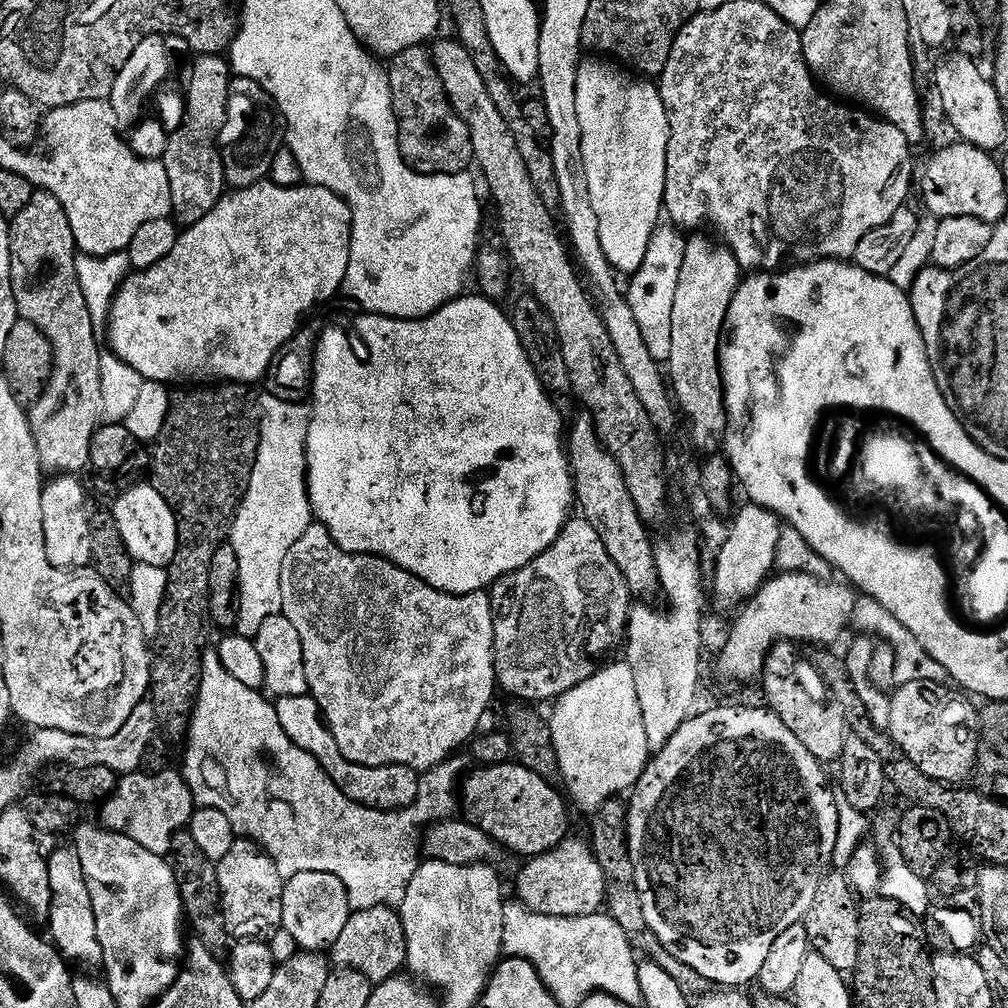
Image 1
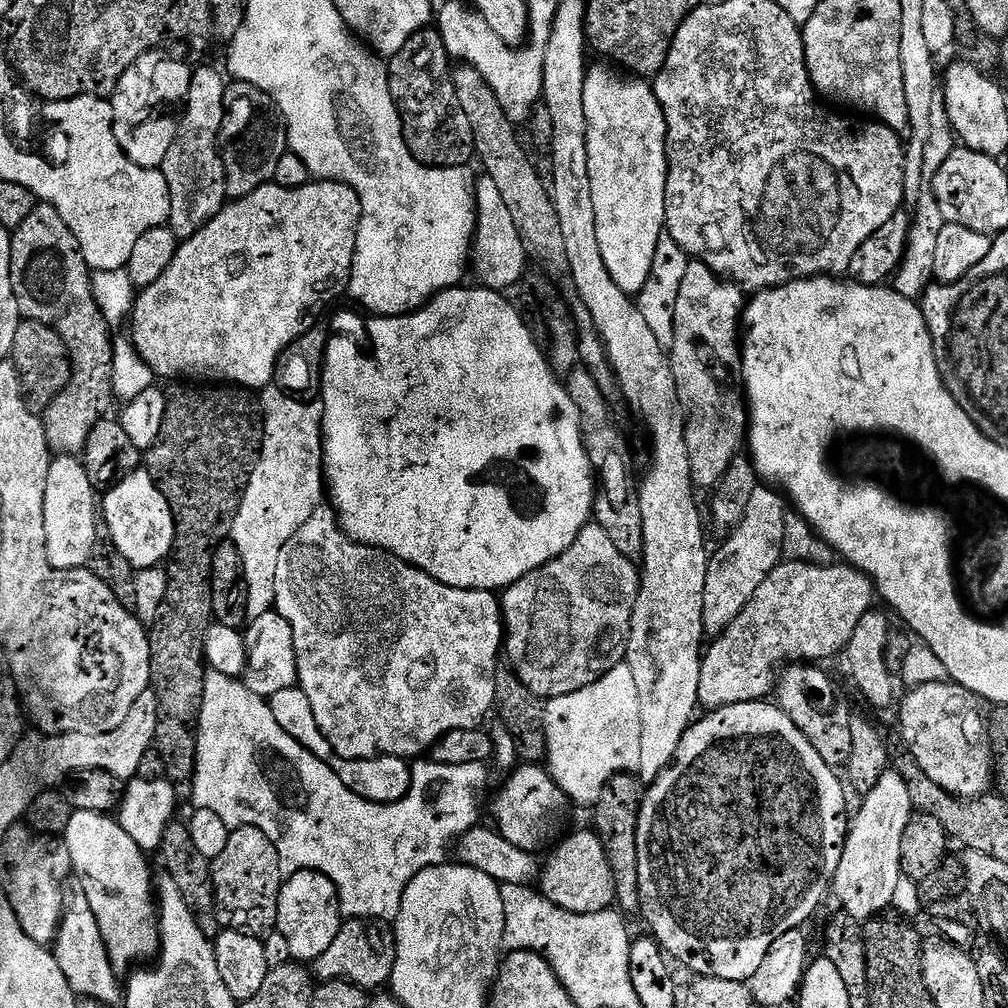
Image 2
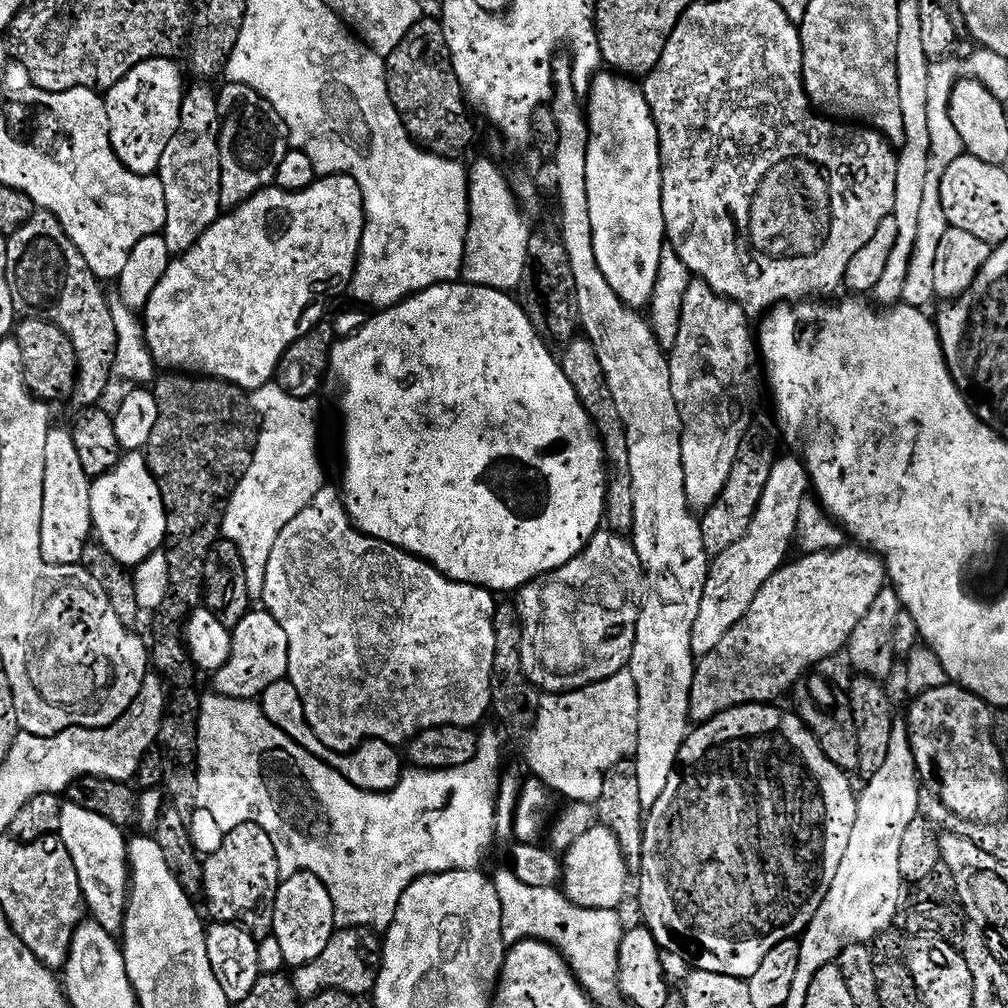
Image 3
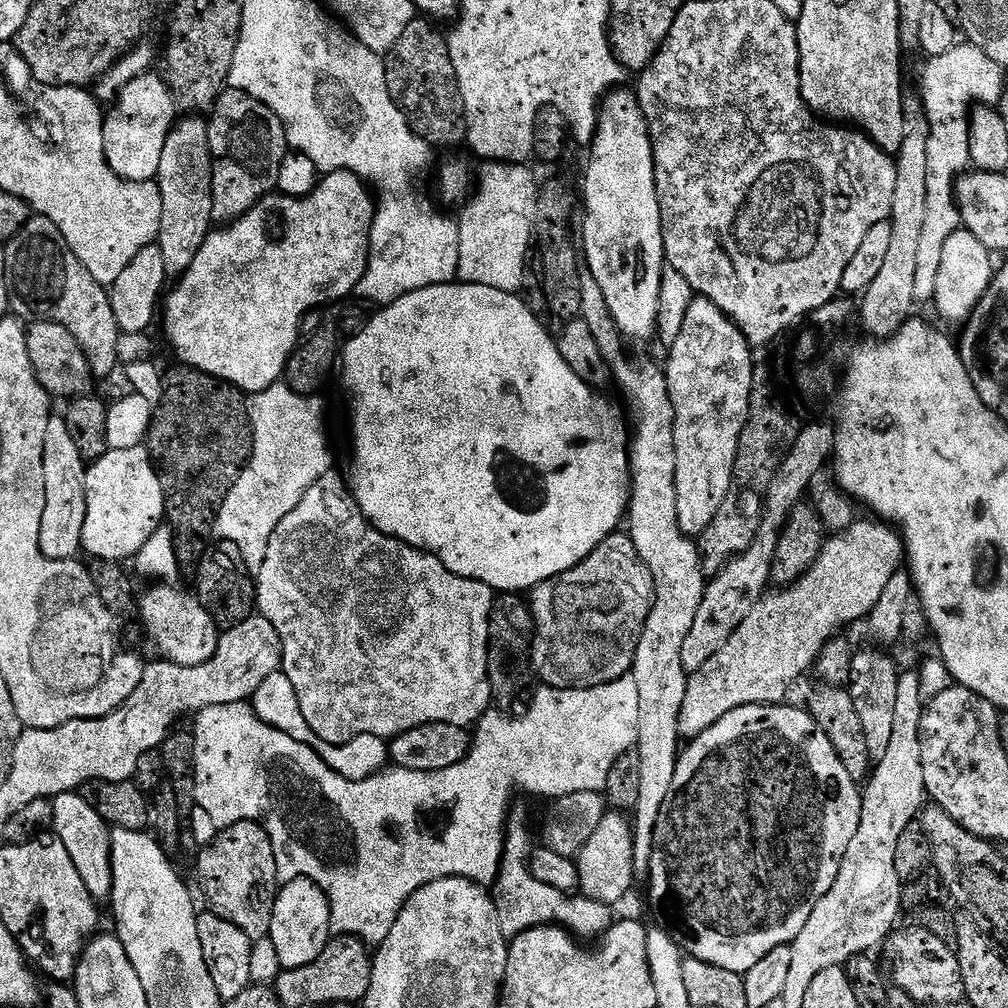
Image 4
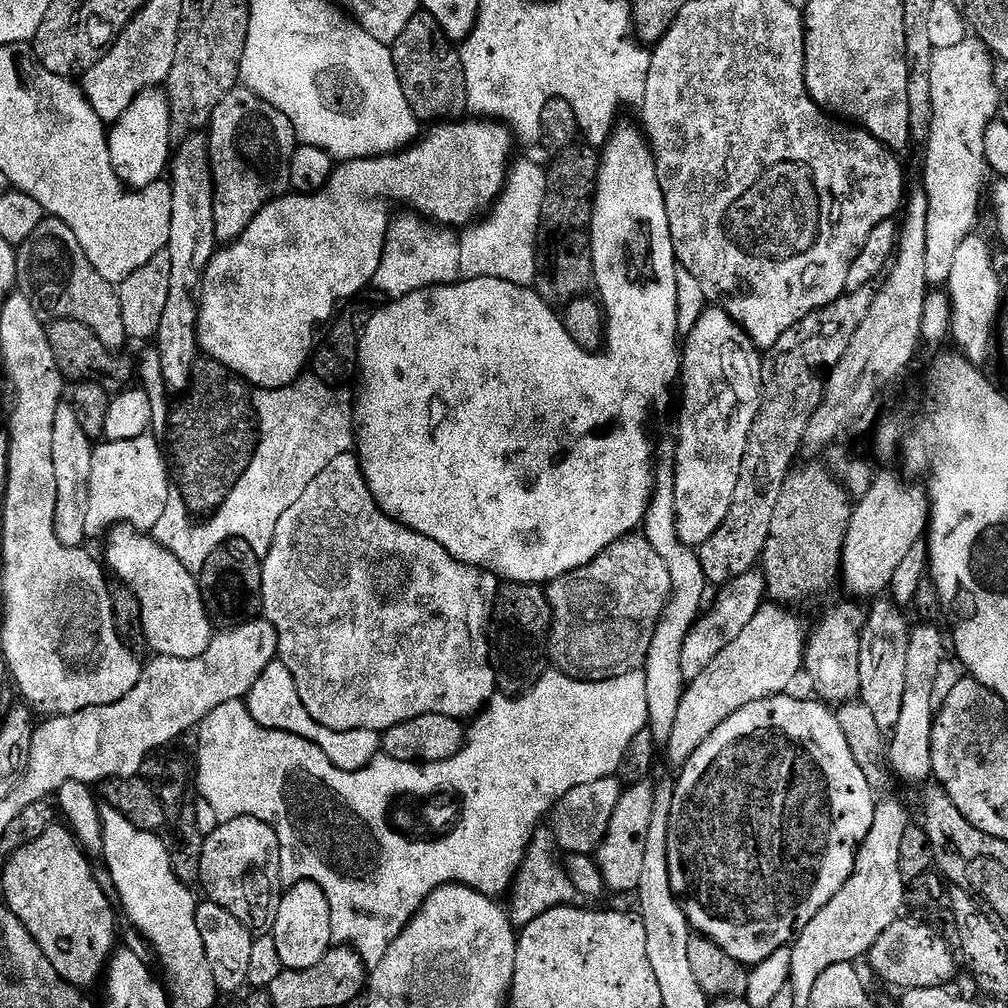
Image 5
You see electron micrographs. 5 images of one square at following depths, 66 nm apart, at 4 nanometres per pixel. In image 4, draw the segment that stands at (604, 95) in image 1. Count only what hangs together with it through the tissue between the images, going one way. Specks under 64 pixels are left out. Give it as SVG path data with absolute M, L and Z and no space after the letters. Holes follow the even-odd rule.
M613 90L604 97L599 109L596 121L596 135L592 138L590 151L592 157L588 160L588 169L584 172L584 192L582 188L582 208L588 213L584 216L584 248L582 244L582 256L586 261L587 271L602 286L602 296L606 298L606 306L610 310L621 333L629 341L648 340L656 336L656 319L660 313L660 283L662 274L666 267L664 259L664 235L662 234L662 218L660 217L660 203L656 193L656 167L652 157L652 139L648 133L648 123L644 117L644 111L640 108L640 101L636 98L635 91L620 92L624 90Z

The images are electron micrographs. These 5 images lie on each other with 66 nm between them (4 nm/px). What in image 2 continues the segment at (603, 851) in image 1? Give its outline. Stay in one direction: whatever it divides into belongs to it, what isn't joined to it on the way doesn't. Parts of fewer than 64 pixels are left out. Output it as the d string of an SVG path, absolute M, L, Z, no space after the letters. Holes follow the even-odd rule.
M622 772L605 786L594 806L596 825L594 831L604 842L610 868L616 883L616 904L624 914L640 912L640 887L638 886L638 818L644 801L645 785L639 775Z

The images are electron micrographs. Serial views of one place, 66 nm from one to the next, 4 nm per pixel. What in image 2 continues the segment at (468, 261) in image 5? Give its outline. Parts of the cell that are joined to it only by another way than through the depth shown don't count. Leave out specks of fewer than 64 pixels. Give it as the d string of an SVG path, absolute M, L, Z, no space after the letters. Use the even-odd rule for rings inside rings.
M481 175L476 182L476 234L472 242L470 264L476 267L476 276L481 285L493 290L515 289L526 275L524 269L526 253L524 243L514 226L514 217L506 210L506 201L502 198L494 178Z

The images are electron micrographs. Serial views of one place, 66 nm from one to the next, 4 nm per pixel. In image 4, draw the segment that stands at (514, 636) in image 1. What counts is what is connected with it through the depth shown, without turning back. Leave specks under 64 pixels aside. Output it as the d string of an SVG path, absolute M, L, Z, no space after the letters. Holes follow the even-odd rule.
M620 535L608 536L586 559L578 562L578 566L558 574L553 578L553 582L544 584L544 587L540 588L540 591L536 593L536 617L537 623L540 624L540 636L537 637L536 642L536 664L540 672L543 672L544 677L547 677L552 683L577 682L584 685L585 688L593 688L594 686L609 684L631 673L632 664L638 654L638 642L642 642L642 630L646 630L646 618L650 618L652 602L656 599L656 583L652 577L652 572L645 566L643 558L638 554L631 535Z

